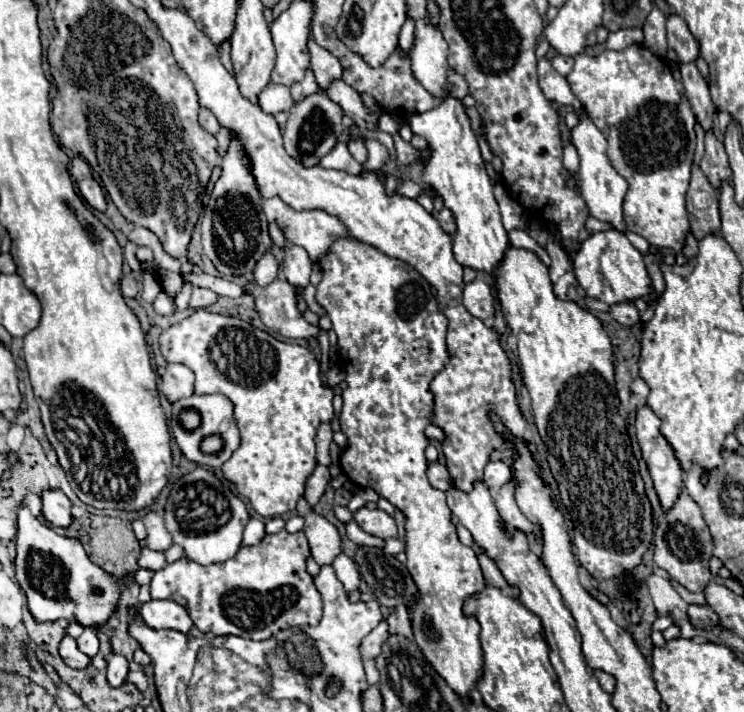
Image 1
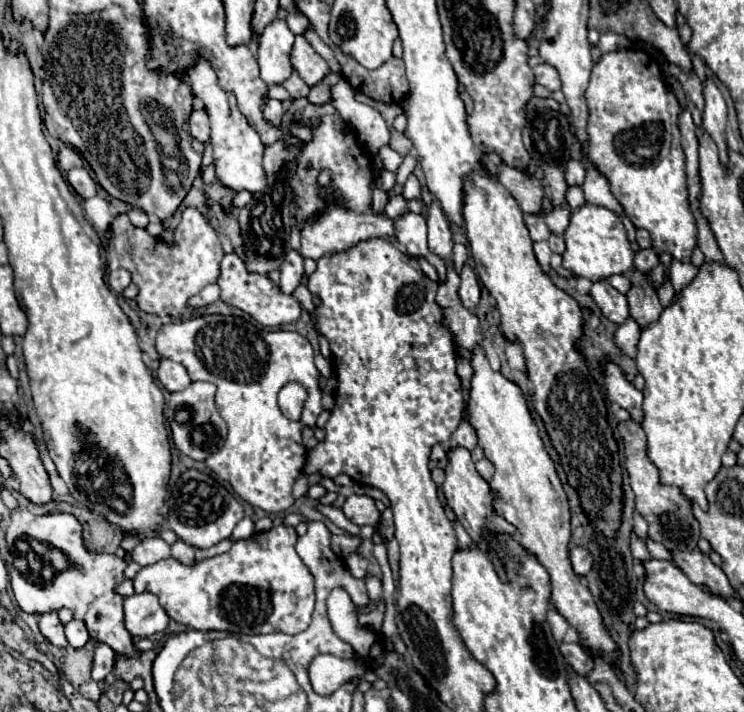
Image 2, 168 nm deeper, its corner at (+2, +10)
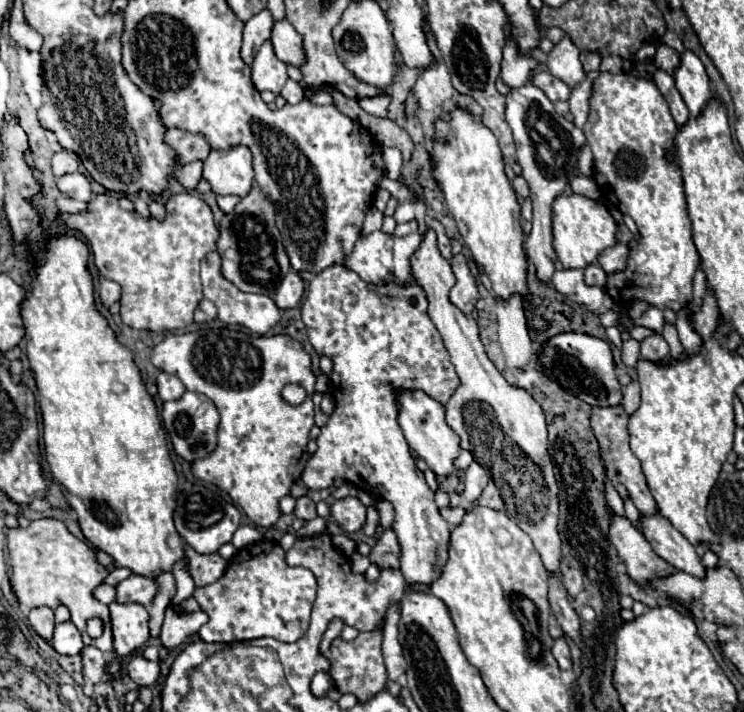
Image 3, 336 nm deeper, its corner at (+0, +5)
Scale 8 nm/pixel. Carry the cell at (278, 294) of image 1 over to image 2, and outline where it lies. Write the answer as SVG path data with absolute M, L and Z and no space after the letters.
M236 252L222 256L222 260L220 260L220 276L218 276L216 284L220 286L220 300L224 304L240 308L242 312L250 314L262 326L290 324L290 322L296 322L300 318L300 302L294 296L288 296L288 294L280 292L280 288L268 276L250 274L244 268L244 262Z

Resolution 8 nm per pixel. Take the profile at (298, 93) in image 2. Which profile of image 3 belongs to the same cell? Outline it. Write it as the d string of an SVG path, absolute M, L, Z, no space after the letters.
M288 79L288 81L286 81L286 85L282 87L280 95L282 95L288 103L292 103L292 105L296 105L296 103L300 103L300 101L304 99L302 87L300 87L296 81L292 81L292 79Z

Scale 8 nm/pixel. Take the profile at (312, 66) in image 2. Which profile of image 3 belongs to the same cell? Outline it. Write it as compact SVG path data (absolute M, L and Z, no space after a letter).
M288 21L274 23L270 39L274 43L274 53L280 61L294 65L294 67L302 67L306 63L302 35L298 35L298 31L294 31L294 27Z

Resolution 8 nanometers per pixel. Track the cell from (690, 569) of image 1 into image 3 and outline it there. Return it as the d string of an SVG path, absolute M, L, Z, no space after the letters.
M594 407L590 425L592 425L594 433L596 433L598 443L600 443L602 457L604 457L604 463L606 463L606 475L610 477L610 481L612 483L622 483L628 489L630 499L634 501L636 509L642 515L658 513L660 509L658 509L654 497L650 495L650 489L648 489L646 477L642 473L642 467L640 467L640 463L638 463L638 459L632 453L630 443L628 443L630 441L630 435L628 435L628 415L624 413L624 407Z

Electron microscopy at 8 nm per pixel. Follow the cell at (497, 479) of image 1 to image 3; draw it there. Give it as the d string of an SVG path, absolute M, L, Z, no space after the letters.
M472 463L466 471L466 477L464 477L464 497L468 501L474 501L480 497L482 489L488 485L488 473L478 465L478 463Z

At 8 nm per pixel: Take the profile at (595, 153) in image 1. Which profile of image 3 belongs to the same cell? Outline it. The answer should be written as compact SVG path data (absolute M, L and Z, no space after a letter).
M564 35L548 53L548 61L546 61L548 71L562 79L570 89L574 89L578 83L582 83L586 79L586 71L580 63L580 49L572 43L572 39L568 35Z

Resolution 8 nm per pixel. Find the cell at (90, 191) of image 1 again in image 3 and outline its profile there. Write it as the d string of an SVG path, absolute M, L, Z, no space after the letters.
M70 173L70 175L58 177L58 189L70 199L78 199L78 201L90 201L92 199L90 181L82 173Z

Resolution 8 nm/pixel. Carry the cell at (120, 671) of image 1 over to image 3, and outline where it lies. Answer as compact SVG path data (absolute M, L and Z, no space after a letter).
M84 647L82 649L82 665L84 665L84 675L92 683L102 681L106 673L106 657L100 649L96 647Z

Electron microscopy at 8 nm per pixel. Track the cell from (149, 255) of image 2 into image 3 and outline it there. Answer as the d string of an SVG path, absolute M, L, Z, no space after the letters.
M112 193L94 195L90 201L90 209L84 215L62 215L66 227L76 231L92 249L94 263L102 277L112 279L122 285L122 321L134 329L148 329L148 331L172 331L186 327L192 321L194 309L202 299L202 285L200 285L200 261L216 251L218 243L218 227L214 223L210 207L194 193L182 193L170 197L166 203L166 221L160 223L156 219L142 219L138 213L124 211L118 199Z

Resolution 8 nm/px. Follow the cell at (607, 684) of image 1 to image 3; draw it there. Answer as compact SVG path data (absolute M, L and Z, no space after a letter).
M556 639L556 641L554 641L552 651L554 651L554 657L556 657L556 661L558 661L558 665L560 665L560 669L562 669L562 671L572 669L570 645L568 645L568 641L566 641L566 639Z

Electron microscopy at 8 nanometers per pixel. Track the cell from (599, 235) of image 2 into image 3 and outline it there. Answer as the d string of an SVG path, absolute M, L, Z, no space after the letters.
M560 195L554 201L552 211L554 211L554 223L552 223L554 249L564 269L584 269L588 265L594 265L598 263L598 255L604 249L618 243L616 239L618 225L614 217L608 213L608 209L602 203L594 199L588 199L584 195L570 195L570 197Z

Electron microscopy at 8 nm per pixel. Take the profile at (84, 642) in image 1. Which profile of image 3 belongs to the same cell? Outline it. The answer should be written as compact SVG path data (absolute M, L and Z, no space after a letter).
M66 621L66 623L56 625L52 647L62 655L78 655L84 649L82 637L80 637L78 629L74 627L74 623Z

